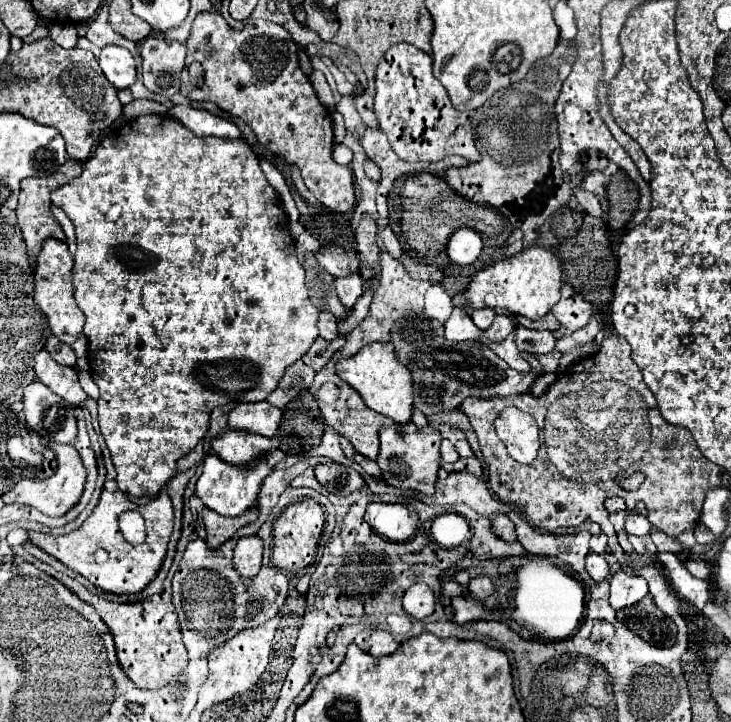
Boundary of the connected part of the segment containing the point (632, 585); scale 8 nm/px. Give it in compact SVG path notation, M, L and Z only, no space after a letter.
M619 570L611 576L611 608L615 612L637 604L647 594L647 582L641 576Z

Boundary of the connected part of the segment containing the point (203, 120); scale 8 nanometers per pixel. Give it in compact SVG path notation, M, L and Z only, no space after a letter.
M173 106L169 116L183 122L195 136L217 136L217 138L241 138L239 128L223 118L217 118L205 110L197 110L191 106Z

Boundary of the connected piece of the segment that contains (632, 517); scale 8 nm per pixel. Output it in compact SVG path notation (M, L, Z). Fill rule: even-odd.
M627 512L625 516L625 532L635 534L635 536L645 536L651 532L651 522L635 512Z

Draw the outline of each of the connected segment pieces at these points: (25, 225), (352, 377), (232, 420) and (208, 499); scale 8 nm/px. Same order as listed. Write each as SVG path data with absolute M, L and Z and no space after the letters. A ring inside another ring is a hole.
M67 160L57 172L53 172L51 176L47 178L25 178L21 182L21 194L19 194L19 206L17 206L17 222L19 222L19 228L21 228L21 234L23 234L23 240L27 244L27 254L29 256L37 256L37 252L41 250L41 244L45 238L65 238L59 222L53 218L51 214L51 192L61 186L61 184L67 184L67 180L75 178L77 172L81 174L83 170L83 164L85 162L79 162L79 160Z
M371 342L361 348L353 358L337 362L337 374L355 388L365 404L391 420L403 424L411 420L413 414L413 386L411 386L411 370L405 364L399 364L395 346L391 342Z
M243 402L229 412L229 428L247 430L261 436L273 436L277 432L283 410L269 402Z
M209 454L203 460L203 472L197 480L195 494L203 500L207 508L215 510L221 516L239 516L257 502L259 488L263 486L263 480L269 476L269 472L271 468L267 464L267 456L259 456L259 460L253 460L251 464L245 466L235 466L235 464L227 464L215 454Z

